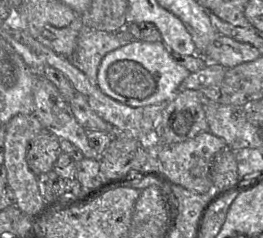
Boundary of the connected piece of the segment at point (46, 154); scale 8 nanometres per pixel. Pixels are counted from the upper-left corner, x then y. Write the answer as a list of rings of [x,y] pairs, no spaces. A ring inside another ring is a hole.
[[[43,129],[28,147],[28,167],[38,177],[53,170],[60,153],[60,139],[47,129]]]

